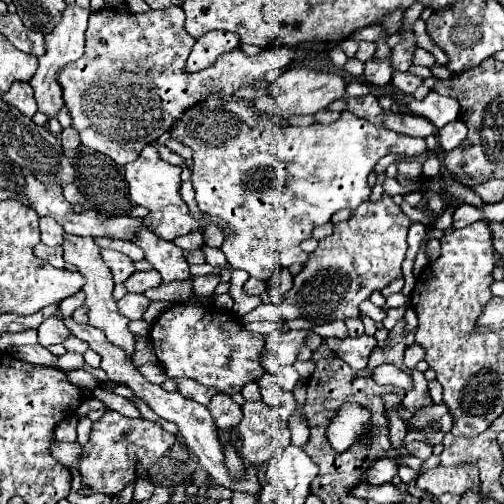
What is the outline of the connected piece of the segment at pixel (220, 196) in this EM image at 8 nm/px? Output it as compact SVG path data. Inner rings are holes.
M228 95L228 97L206 97L200 105L194 105L192 109L186 109L180 117L180 121L176 121L176 125L172 125L170 129L170 135L172 139L188 145L192 151L194 151L194 165L192 165L192 185L194 185L194 191L196 191L196 203L198 207L206 213L206 215L216 215L220 217L228 229L232 229L232 237L226 237L224 243L222 243L222 253L226 255L228 263L234 267L234 269L244 269L248 271L252 277L258 277L262 281L268 281L276 269L280 267L280 251L282 249L288 249L288 247L296 247L300 245L304 239L312 237L312 229L318 227L318 225L324 225L330 221L330 217L340 211L340 209L356 209L360 203L364 203L368 197L370 197L370 187L366 183L370 171L374 169L376 161L380 157L384 157L386 153L394 153L394 155L406 155L406 157L414 157L414 155L420 155L426 151L426 143L422 139L414 139L414 137L404 137L402 133L396 133L392 129L384 129L384 125L372 125L370 121L364 121L360 117L356 117L354 113L348 113L348 111L342 111L340 113L340 119L330 123L330 125L324 125L324 123L314 123L314 125L308 125L308 127L294 127L294 125L288 125L288 127L278 127L270 115L266 111L256 111L254 103L248 101L248 99L242 99L242 97L236 97L236 95Z

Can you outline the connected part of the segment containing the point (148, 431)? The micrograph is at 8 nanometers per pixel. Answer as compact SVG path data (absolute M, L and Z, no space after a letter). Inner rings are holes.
M104 413L100 421L94 423L90 441L84 445L84 459L80 461L80 473L82 473L82 485L90 485L92 493L104 493L104 495L116 495L120 493L128 483L146 477L148 469L176 443L176 437L172 433L166 433L158 423L150 423L146 419L128 419L120 413Z

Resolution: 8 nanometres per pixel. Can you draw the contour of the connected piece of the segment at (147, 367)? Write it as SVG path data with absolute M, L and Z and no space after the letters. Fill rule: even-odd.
M145 364L137 369L144 375L146 380L151 383L162 385L167 379L165 371L158 364Z

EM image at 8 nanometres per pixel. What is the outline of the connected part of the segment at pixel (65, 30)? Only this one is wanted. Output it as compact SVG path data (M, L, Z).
M78 5L66 7L62 21L56 25L56 29L52 33L48 33L44 37L46 43L46 53L38 57L38 69L30 81L30 85L34 87L34 97L38 101L38 111L48 115L48 117L56 117L58 109L64 105L62 99L62 89L60 83L56 81L60 69L64 69L64 65L68 65L72 59L78 59L84 53L84 33L86 33L86 23L88 23L88 9L82 9Z

